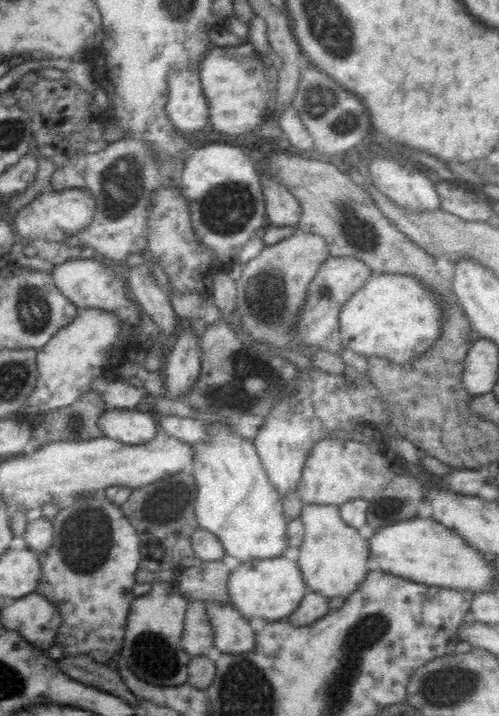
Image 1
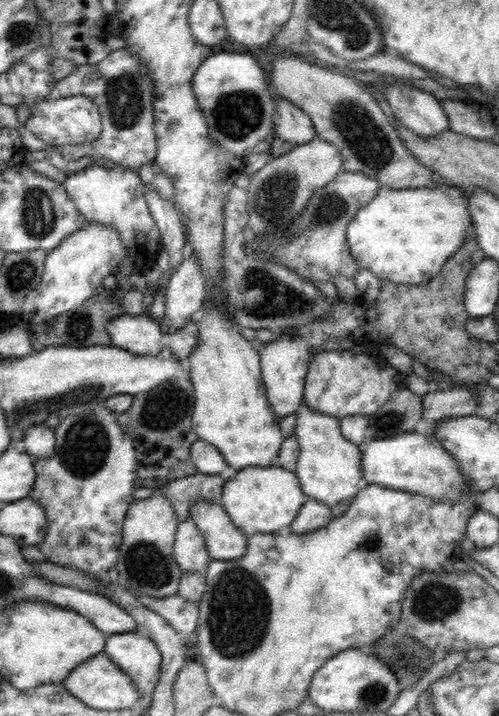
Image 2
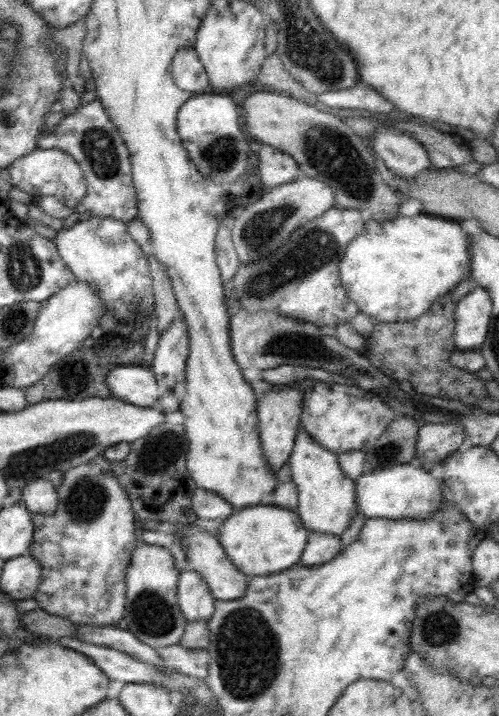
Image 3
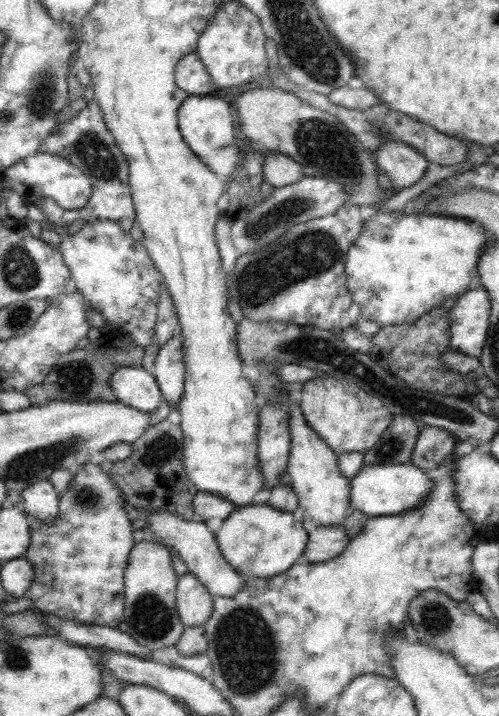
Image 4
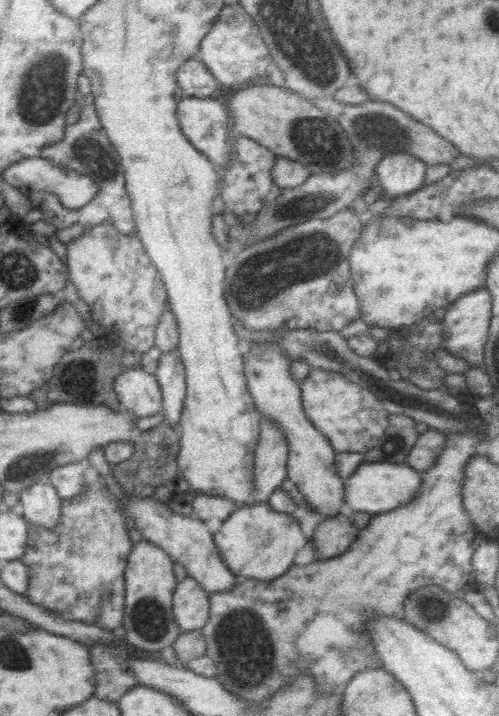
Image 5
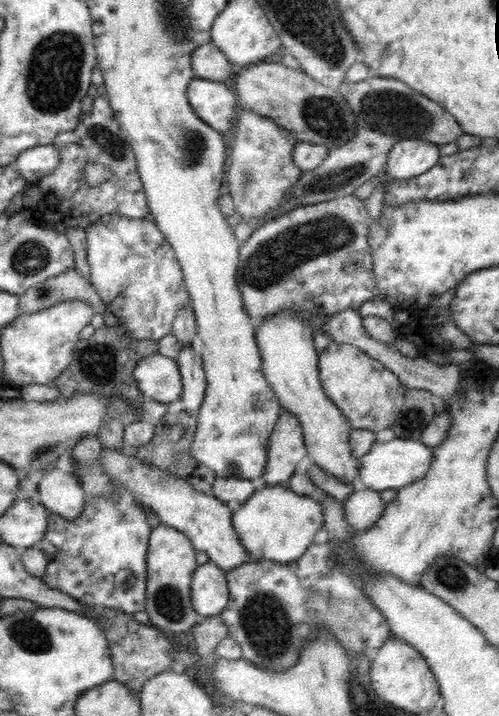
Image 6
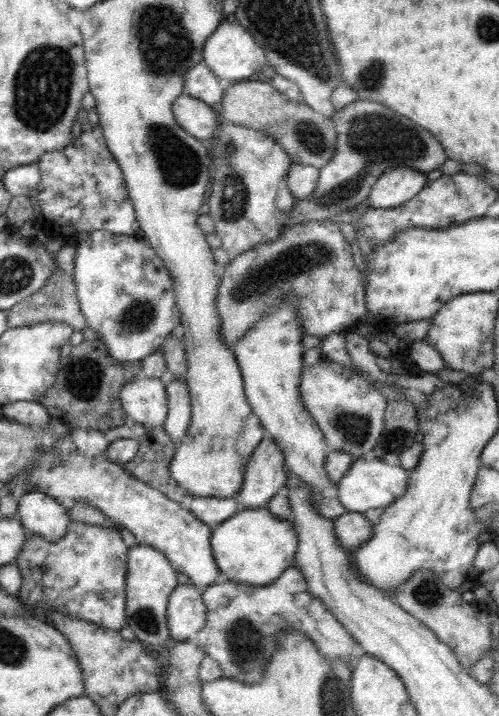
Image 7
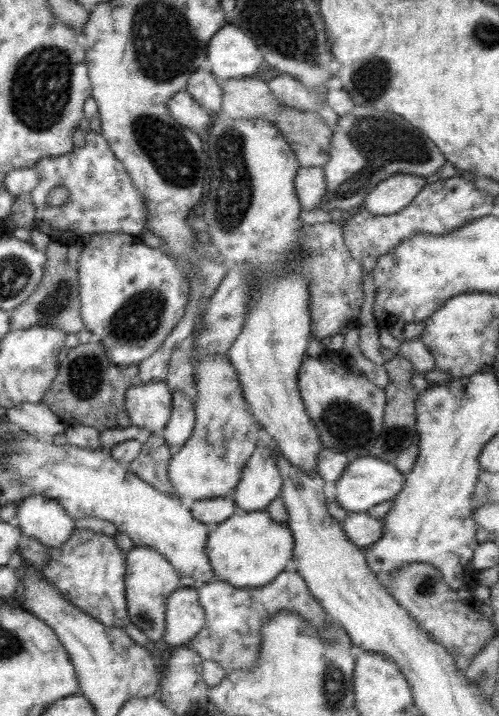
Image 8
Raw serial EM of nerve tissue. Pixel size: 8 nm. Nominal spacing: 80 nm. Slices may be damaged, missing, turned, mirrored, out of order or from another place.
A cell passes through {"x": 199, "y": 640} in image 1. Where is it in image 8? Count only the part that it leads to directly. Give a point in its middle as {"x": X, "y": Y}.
{"x": 184, "y": 619}

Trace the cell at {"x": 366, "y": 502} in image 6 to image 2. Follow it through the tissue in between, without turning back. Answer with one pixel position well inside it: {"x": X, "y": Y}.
{"x": 313, "y": 515}

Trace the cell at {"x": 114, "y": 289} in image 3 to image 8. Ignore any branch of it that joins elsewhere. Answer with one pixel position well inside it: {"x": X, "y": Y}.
{"x": 131, "y": 295}

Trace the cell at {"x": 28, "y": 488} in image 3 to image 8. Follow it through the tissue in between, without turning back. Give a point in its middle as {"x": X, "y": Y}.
{"x": 40, "y": 518}

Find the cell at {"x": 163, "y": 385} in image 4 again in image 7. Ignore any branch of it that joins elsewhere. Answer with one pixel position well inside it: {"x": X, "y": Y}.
{"x": 177, "y": 420}

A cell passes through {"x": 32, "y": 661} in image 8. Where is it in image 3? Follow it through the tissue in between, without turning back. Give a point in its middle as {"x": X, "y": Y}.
{"x": 35, "y": 693}

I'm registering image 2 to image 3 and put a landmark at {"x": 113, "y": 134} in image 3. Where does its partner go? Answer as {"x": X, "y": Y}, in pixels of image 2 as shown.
{"x": 132, "y": 86}

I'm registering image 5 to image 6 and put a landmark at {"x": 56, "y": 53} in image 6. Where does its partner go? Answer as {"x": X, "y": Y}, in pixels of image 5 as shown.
{"x": 45, "y": 68}

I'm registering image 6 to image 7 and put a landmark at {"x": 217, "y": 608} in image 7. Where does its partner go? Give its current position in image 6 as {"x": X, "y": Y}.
{"x": 239, "y": 589}

